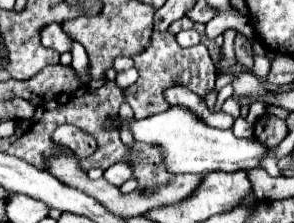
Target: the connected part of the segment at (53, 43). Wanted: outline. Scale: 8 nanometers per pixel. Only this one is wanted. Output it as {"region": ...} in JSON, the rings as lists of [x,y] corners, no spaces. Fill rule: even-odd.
{"region":[[[59,24],[45,26],[45,30],[41,32],[41,44],[57,52],[71,52],[71,46],[73,46],[71,38],[61,30]]]}

